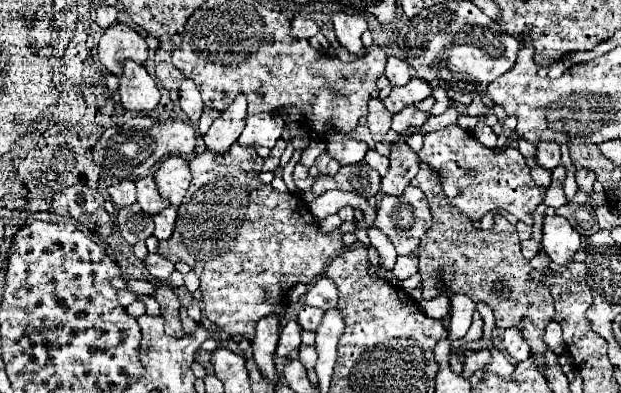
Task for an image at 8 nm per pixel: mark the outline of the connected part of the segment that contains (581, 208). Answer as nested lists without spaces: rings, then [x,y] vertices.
[[[567,203],[563,207],[559,207],[555,211],[557,215],[563,215],[573,229],[577,229],[581,235],[593,235],[599,231],[597,225],[597,217],[595,217],[595,207],[585,203],[585,205],[577,205],[577,203]]]

